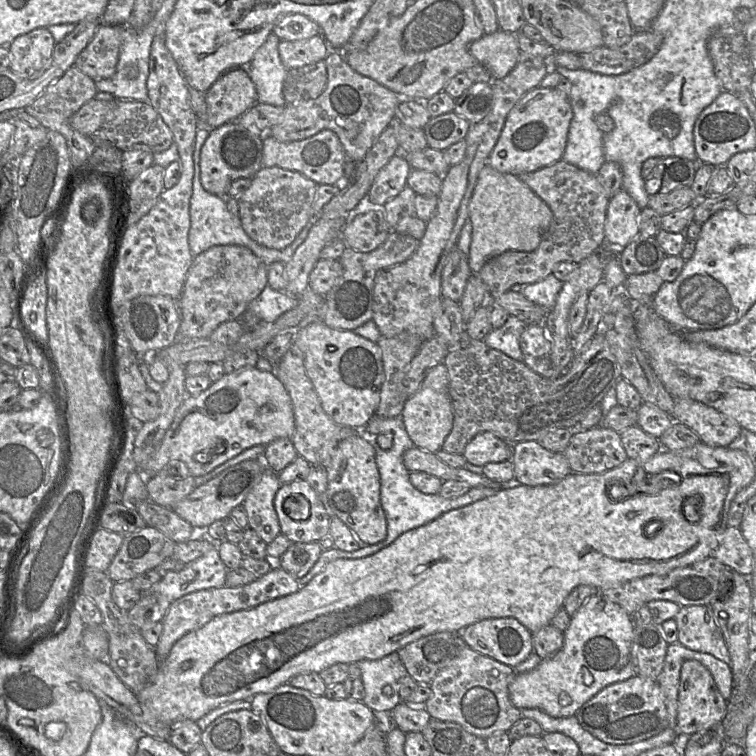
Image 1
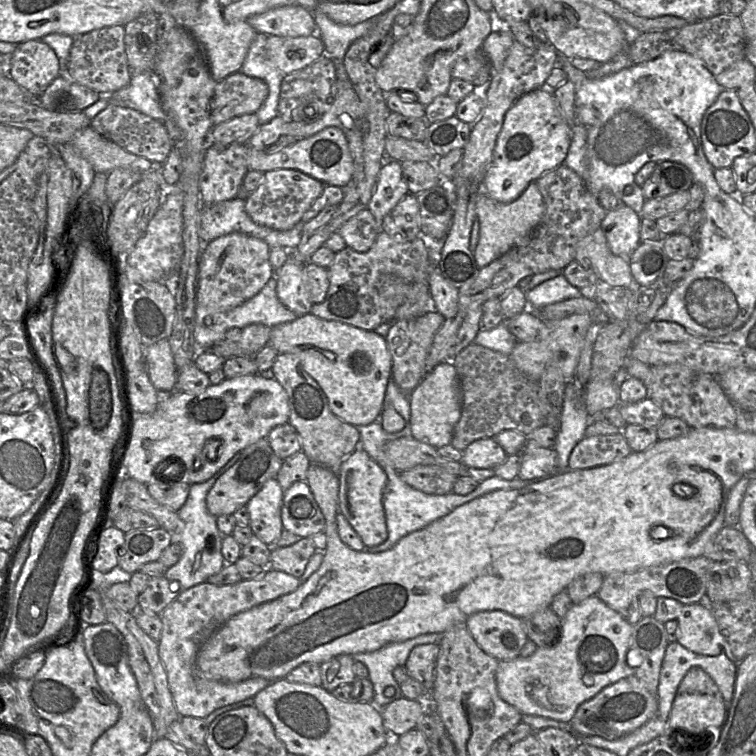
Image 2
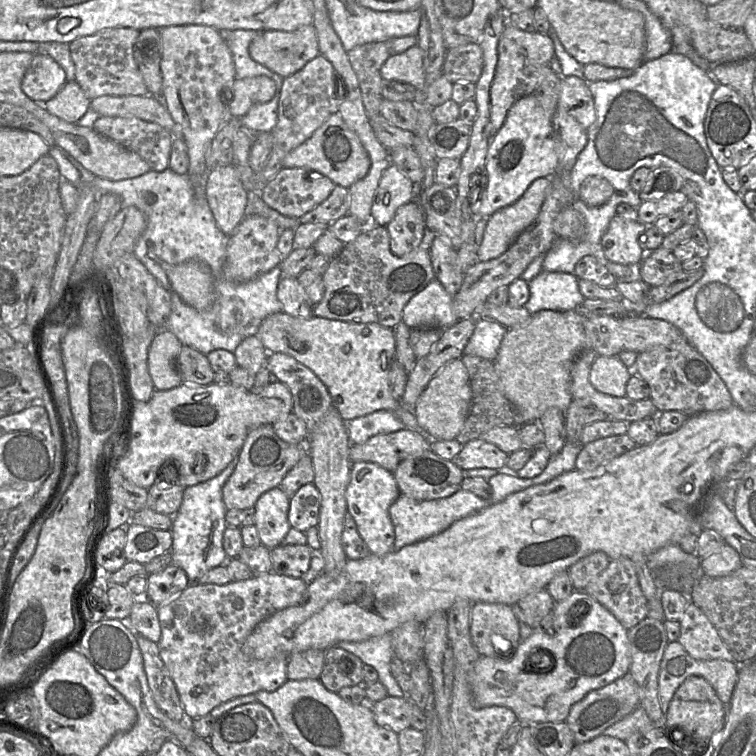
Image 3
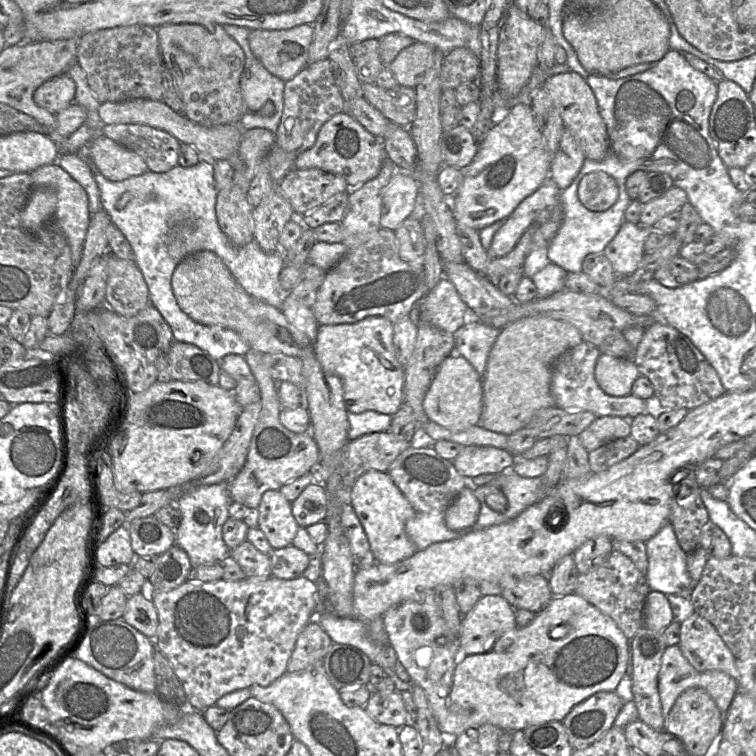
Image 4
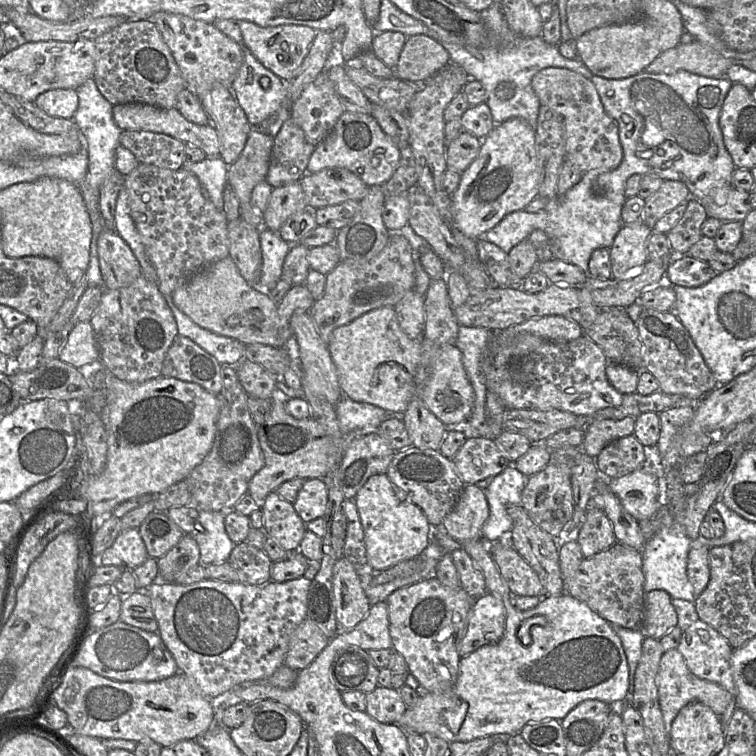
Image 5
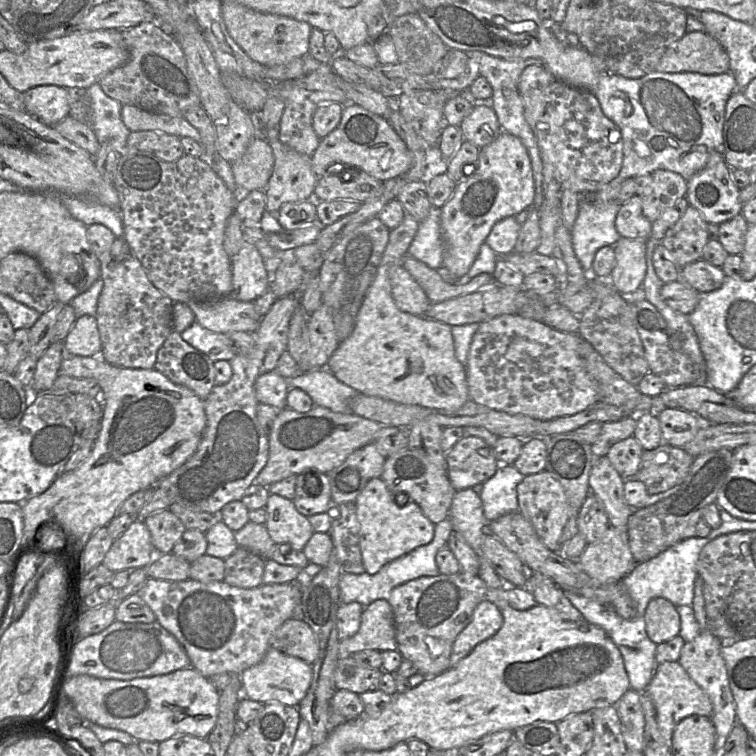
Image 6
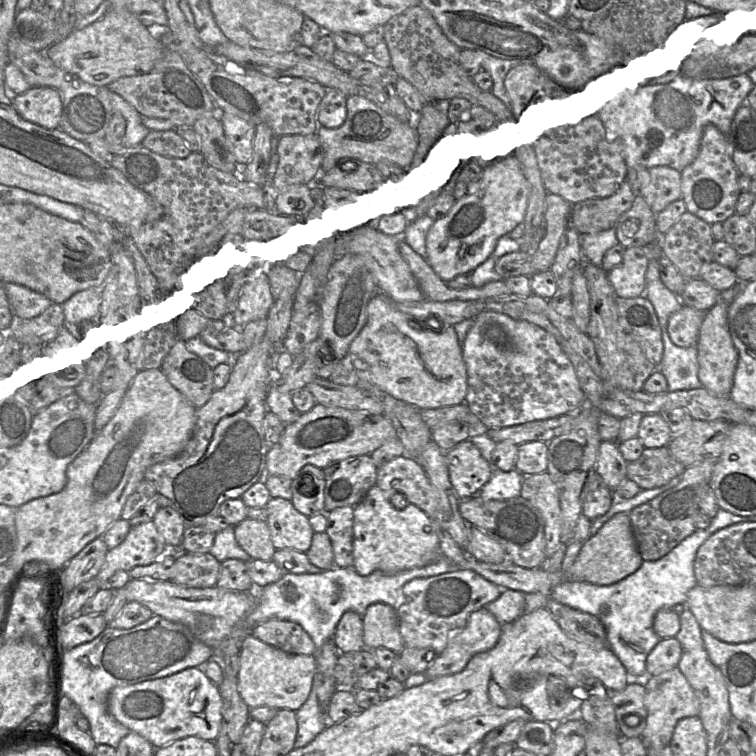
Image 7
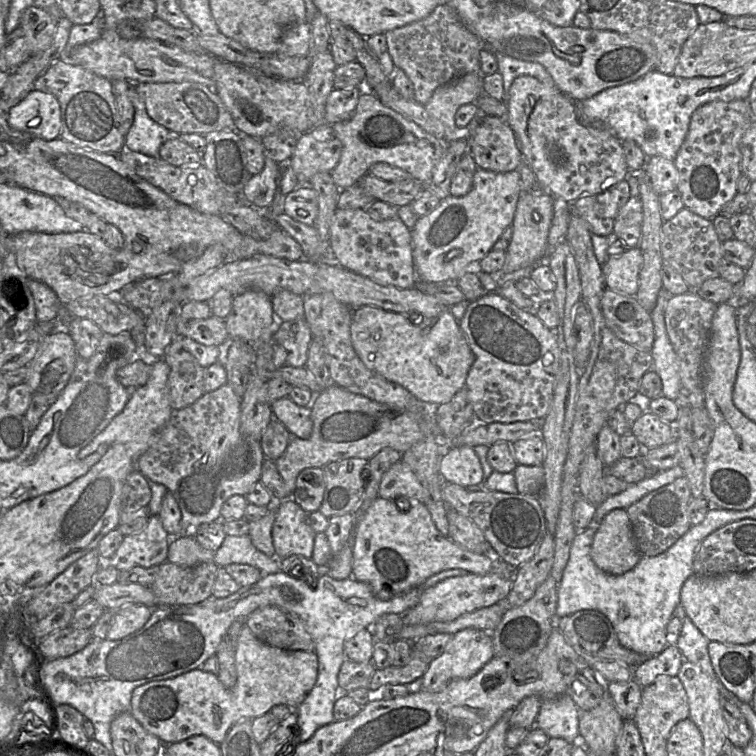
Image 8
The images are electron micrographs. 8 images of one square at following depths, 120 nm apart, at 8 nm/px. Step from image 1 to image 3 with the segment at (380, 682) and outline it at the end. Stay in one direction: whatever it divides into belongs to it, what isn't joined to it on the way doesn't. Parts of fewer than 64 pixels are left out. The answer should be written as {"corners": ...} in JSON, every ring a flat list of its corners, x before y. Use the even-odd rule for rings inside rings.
{"corners":[[390,633,360,642,342,641,337,647,356,655,364,664,374,667,378,673,378,681,385,686,388,696,406,696,390,672,390,662,394,657]]}

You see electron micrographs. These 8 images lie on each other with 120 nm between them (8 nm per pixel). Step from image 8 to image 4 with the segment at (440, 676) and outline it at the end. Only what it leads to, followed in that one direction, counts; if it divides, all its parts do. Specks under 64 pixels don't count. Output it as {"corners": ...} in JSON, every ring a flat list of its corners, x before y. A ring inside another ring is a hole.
{"corners":[[501,594,482,595,474,607,462,616,459,647,462,655,481,654,492,651,495,637,517,629,515,610]]}

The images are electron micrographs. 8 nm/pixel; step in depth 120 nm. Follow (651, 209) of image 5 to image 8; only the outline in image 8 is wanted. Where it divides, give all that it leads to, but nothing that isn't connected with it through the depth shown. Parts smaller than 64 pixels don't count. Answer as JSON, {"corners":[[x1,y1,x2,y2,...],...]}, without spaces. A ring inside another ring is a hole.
{"corners":[[652,156,647,159,644,172,654,191,660,196,678,187,678,170,673,160]]}

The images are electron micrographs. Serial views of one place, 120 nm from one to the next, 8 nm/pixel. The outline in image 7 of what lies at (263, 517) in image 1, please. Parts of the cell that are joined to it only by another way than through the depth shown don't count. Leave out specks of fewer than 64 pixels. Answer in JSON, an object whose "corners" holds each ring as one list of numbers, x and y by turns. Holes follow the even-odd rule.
{"corners":[[271,497,266,508,275,549,291,548,306,553,315,533,309,517,296,510,291,500,281,497]]}

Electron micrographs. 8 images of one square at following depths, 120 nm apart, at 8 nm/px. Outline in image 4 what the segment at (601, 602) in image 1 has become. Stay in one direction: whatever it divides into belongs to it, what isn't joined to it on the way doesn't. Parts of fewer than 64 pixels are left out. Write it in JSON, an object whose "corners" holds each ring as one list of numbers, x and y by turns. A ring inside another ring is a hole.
{"corners":[[572,593,565,596,554,596,539,613,536,613,534,619,527,626,517,626,516,630,504,633,504,635,496,641,495,647,492,651,460,656,454,670,453,686,447,701,448,714,443,722,437,722,438,728,444,735,446,735,446,737,455,738,467,729,479,727,483,724,492,724,503,731,518,731,524,730,532,725,542,724,549,721,562,722,575,705,581,703,597,692,615,691,617,693,622,693,623,676,626,672,629,659,629,645,630,640,623,634,616,623,609,616,589,604,578,594],[513,673,520,673,524,681,524,688,516,697,505,691,501,684,504,677]]}

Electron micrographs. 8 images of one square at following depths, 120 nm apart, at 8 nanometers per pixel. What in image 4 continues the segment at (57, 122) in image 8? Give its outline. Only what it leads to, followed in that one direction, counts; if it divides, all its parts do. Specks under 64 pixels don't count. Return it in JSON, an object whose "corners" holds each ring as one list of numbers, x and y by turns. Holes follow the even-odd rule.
{"corners":[[62,74,40,85,33,93,33,100,38,106,56,115,73,103,75,94,74,81,67,74]]}

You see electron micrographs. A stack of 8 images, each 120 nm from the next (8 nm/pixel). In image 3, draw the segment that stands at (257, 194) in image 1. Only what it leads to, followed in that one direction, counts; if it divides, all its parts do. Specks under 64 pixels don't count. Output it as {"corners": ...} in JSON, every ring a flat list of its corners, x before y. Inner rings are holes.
{"corners":[[282,168,260,191,264,203,279,214,299,219,326,200,336,184,305,168]]}

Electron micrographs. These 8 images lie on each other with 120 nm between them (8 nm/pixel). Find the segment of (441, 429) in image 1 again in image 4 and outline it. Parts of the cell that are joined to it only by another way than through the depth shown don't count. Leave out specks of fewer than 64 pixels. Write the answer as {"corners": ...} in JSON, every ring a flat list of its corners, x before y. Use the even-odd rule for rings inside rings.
{"corners":[[451,354,437,370,423,401,428,419,451,430,465,430,480,423,483,376,459,354]]}

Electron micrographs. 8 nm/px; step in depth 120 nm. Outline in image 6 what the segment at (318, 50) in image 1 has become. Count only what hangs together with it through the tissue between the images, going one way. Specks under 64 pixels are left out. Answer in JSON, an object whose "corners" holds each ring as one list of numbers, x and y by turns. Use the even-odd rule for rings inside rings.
{"corners":[[223,2,221,13,232,39,251,59,261,65,272,67,284,64,309,53,309,39,313,28,307,22,257,12,234,2]]}

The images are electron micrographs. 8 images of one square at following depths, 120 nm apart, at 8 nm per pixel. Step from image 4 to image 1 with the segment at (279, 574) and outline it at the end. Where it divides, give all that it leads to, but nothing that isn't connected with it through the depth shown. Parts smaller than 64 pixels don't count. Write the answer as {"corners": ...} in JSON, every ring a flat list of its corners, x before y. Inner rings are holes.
{"corners":[[319,542,292,543,275,565,295,579,304,577,319,559,323,548]]}

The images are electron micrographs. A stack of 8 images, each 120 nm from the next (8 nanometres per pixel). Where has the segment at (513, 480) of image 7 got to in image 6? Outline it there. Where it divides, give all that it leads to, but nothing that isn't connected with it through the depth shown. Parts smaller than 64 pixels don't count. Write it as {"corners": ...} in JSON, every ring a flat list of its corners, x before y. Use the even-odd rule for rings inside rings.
{"corners":[[512,464,499,465,495,474,483,483,479,495,487,523,519,510,517,486,523,478]]}

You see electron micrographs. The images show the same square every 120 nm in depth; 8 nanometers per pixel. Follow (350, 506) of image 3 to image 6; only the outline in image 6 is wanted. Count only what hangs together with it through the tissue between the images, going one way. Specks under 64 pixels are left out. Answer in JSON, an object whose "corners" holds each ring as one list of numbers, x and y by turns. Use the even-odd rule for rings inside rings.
{"corners":[[381,477,370,479,356,498,355,503,356,515,360,524,359,544,362,561,365,572,368,574,377,573,387,563,410,553,422,545,430,543,433,539,435,524,425,516,420,506,415,502,410,502,403,507,397,506,393,494]]}

